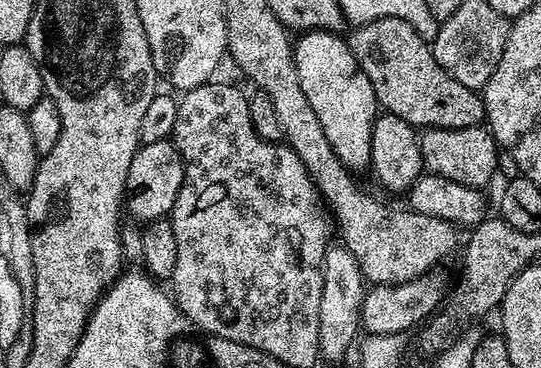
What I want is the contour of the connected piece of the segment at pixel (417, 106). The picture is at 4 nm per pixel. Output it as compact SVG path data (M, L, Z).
M383 18L355 27L348 47L370 80L377 103L387 113L402 116L417 128L460 129L478 126L485 121L484 99L477 91L458 84L432 55L431 45L408 22Z

